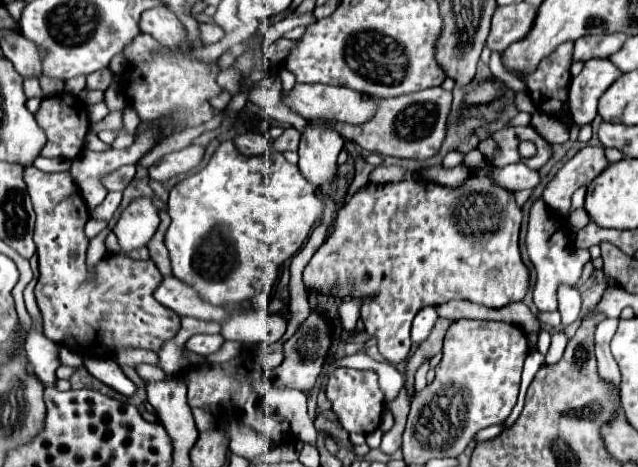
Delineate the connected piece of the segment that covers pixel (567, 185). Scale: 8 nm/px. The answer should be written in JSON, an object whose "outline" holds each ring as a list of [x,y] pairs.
{"outline":[[[586,145],[580,149],[572,159],[564,163],[564,167],[556,173],[556,177],[546,185],[544,189],[544,201],[550,205],[560,215],[570,213],[570,203],[572,203],[572,193],[588,185],[598,173],[608,165],[604,157],[602,147],[590,147]]]}

